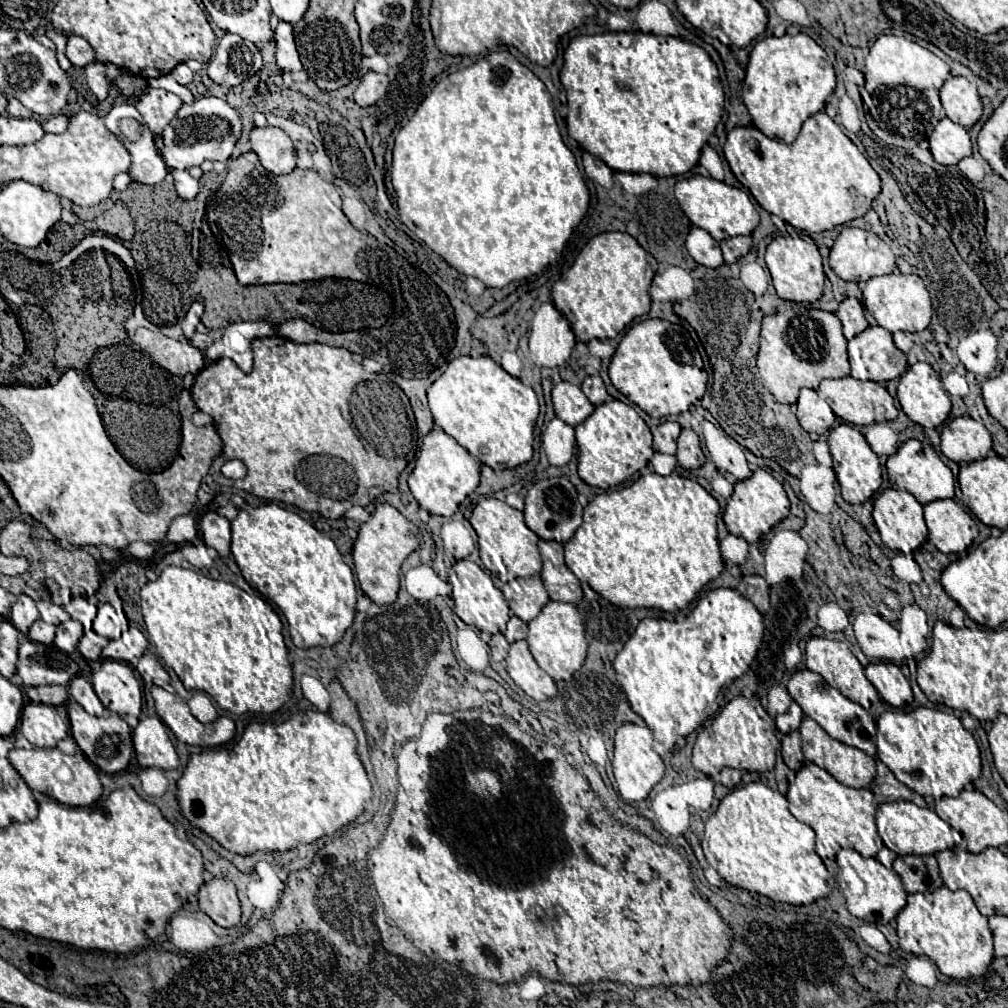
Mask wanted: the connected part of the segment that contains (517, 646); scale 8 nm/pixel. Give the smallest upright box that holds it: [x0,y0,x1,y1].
[507,640,557,700]

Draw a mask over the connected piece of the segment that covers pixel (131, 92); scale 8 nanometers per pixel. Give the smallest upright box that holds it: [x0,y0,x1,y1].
[113,76,145,98]

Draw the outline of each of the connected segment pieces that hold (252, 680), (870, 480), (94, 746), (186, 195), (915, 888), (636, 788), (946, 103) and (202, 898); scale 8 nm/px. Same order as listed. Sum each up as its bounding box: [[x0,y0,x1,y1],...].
[[141,566,293,714],[827,424,881,504],[67,700,133,774],[171,170,199,200],[893,856,943,894],[613,724,663,802],[941,76,981,128],[197,878,241,928]]

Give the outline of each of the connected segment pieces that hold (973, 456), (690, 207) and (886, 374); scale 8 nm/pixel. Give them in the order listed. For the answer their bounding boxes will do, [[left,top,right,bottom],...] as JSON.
[[941,416,991,464],[675,176,759,242],[849,326,907,382]]

